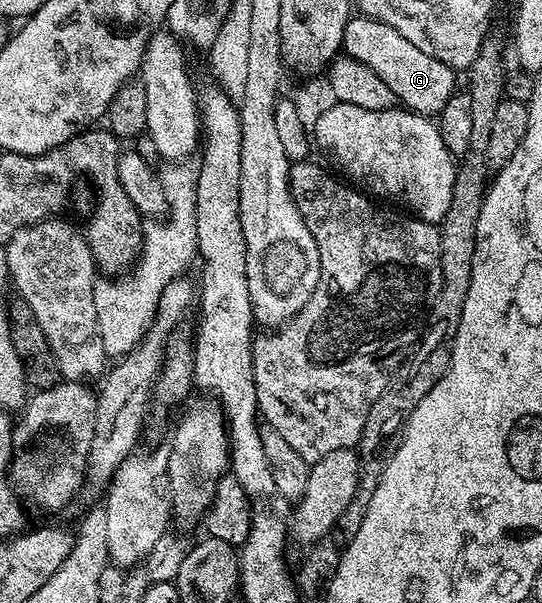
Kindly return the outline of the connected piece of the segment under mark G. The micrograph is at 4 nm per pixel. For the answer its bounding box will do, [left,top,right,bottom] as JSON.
[342,17,457,116]

